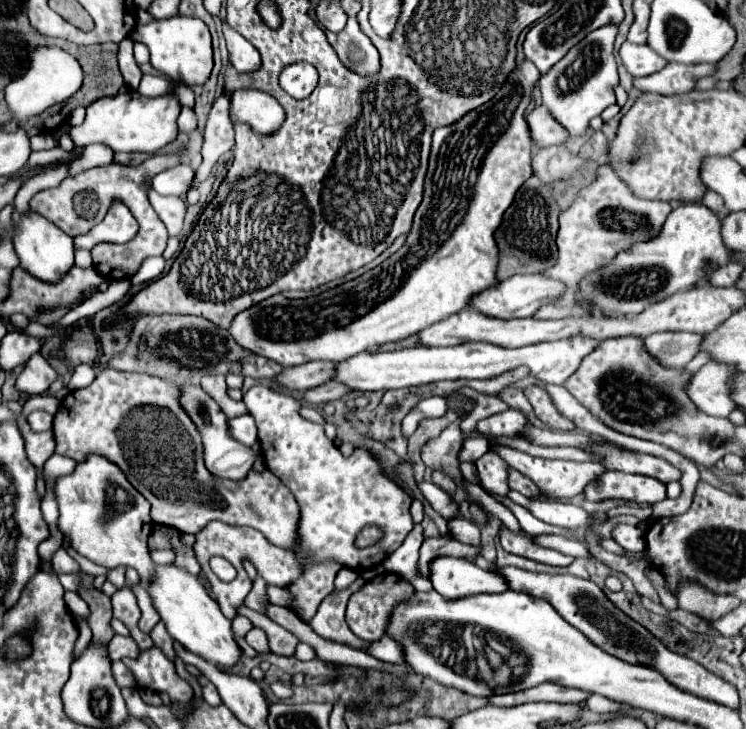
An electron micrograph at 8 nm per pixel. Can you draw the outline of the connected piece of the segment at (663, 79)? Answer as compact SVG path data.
M670 63L666 69L634 79L634 87L640 91L652 91L660 95L676 95L688 93L696 87L696 81L702 77L710 77L718 71L718 63L702 63L702 65L684 65L684 63Z

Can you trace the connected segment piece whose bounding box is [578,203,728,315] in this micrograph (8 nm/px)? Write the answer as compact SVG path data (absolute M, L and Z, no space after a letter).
M682 203L678 205L666 219L660 235L648 243L636 243L632 245L628 251L620 253L612 265L602 267L600 271L590 273L582 283L580 283L580 291L582 295L578 295L580 301L590 301L594 303L598 309L606 311L606 315L612 313L642 313L650 303L662 301L678 291L690 289L694 287L702 277L704 277L704 263L712 261L718 265L724 265L728 261L728 249L722 243L722 235L720 235L720 227L722 221L718 217L716 211L708 209L704 203Z

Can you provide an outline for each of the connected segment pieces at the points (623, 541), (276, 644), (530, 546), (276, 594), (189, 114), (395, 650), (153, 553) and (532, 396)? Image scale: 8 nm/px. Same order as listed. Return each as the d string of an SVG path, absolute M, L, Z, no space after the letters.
M616 525L612 533L614 533L612 539L628 551L637 551L642 546L646 547L645 532L634 525Z
M244 605L237 609L237 613L244 615L244 617L248 617L248 619L252 621L254 627L264 629L264 633L268 635L268 645L270 645L270 651L272 651L272 653L276 653L276 655L284 655L284 657L294 655L296 645L300 643L300 639L298 639L294 633L286 631L284 627L272 623L268 617L264 617L263 614Z
M502 527L502 531L500 531L500 543L502 543L504 551L508 551L508 553L518 555L518 557L526 557L526 559L532 559L532 561L538 561L538 563L544 563L544 565L566 567L574 561L574 557L570 557L570 555L562 555L558 551L538 547L528 533L514 535L506 527Z
M267 585L267 595L270 603L286 608L289 607L292 600L292 595L290 595L288 589L273 585Z
M182 107L180 117L178 117L178 129L184 131L184 133L190 133L190 131L196 129L196 125L198 125L198 121L196 121L196 113L194 113L194 109L190 109L190 107Z
M382 637L382 639L378 639L378 643L370 643L366 653L370 653L372 657L376 657L378 661L384 661L384 663L402 663L404 661L402 647L390 637Z
M150 549L150 557L158 565L168 565L174 561L174 553L170 549Z
M530 385L530 387L524 389L524 395L530 401L536 417L548 429L574 429L574 423L556 409L556 405L552 403L552 399L550 399L550 395L548 395L548 391L544 387Z

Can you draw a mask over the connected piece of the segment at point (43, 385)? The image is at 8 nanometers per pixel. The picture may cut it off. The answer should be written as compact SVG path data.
M38 351L24 365L24 371L16 379L16 387L18 387L18 391L28 393L28 395L42 395L48 391L50 383L56 377L58 377L58 373L52 369L52 365Z

